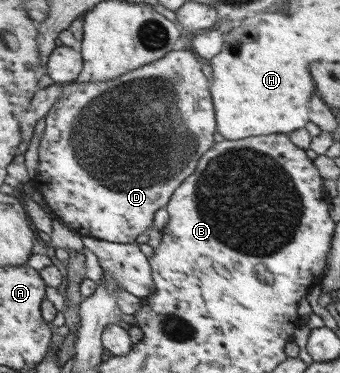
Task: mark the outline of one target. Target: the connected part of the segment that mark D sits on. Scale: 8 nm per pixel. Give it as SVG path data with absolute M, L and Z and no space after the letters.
M175 49L169 53L163 61L159 60L147 65L137 71L127 73L122 78L108 81L107 83L81 83L65 85L65 95L61 95L61 100L53 108L52 113L47 117L45 134L41 137L39 147L39 169L34 185L38 197L44 197L49 203L53 212L63 220L63 223L71 230L84 237L95 237L101 240L109 240L123 244L137 243L137 238L143 236L155 222L155 216L161 208L168 208L175 193L180 187L191 178L198 170L199 163L217 143L217 114L213 93L211 92L211 80L203 72L203 62L193 49Z

